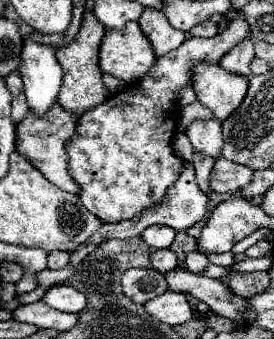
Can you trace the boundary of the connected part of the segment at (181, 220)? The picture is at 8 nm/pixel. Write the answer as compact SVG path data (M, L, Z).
M185 163L183 169L181 169L181 173L179 173L179 177L177 177L177 181L167 189L167 193L165 193L165 197L163 197L163 201L161 201L159 205L153 205L151 209L143 209L143 213L139 213L139 215L135 215L133 219L127 219L127 221L103 223L101 229L87 239L87 243L79 245L79 249L75 249L75 251L71 253L71 259L69 259L69 263L67 263L63 269L59 269L59 271L45 269L45 271L37 273L37 283L39 283L39 285L51 285L51 283L61 283L61 281L69 279L71 273L73 273L73 269L83 261L83 257L89 255L91 251L95 251L97 245L99 245L101 241L109 239L109 237L117 237L117 239L137 237L137 235L143 233L143 229L147 229L147 227L151 227L151 225L167 225L167 227L171 227L171 229L175 229L175 231L185 231L185 229L189 229L191 225L195 225L197 221L201 221L201 219L205 217L207 201L209 201L207 195L203 195L203 191L201 191L199 185L197 185L193 163Z

